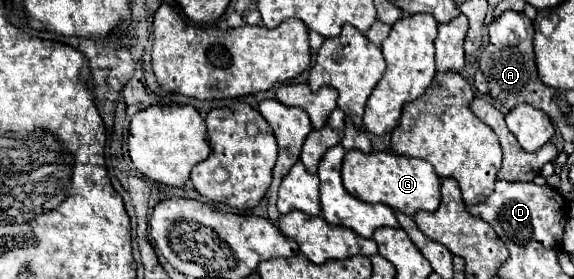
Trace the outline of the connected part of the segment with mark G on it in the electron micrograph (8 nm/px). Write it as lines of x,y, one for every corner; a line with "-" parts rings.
348,150
342,164
342,182
354,198
364,202
380,202
408,216
414,216
420,210
434,212
440,206
440,178
432,164
408,156
388,152
364,154
358,150

